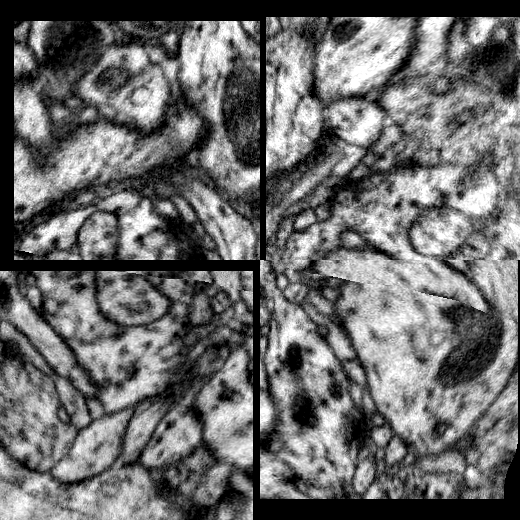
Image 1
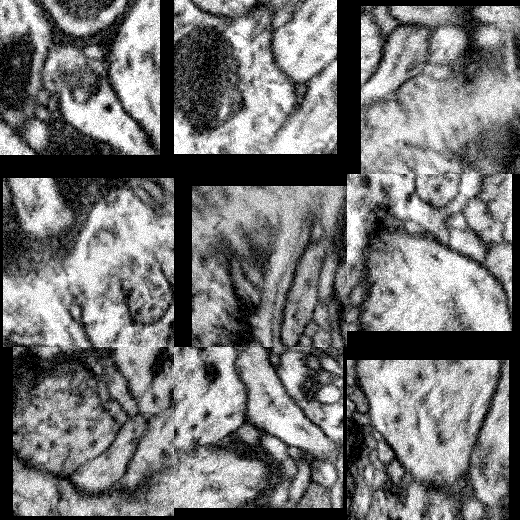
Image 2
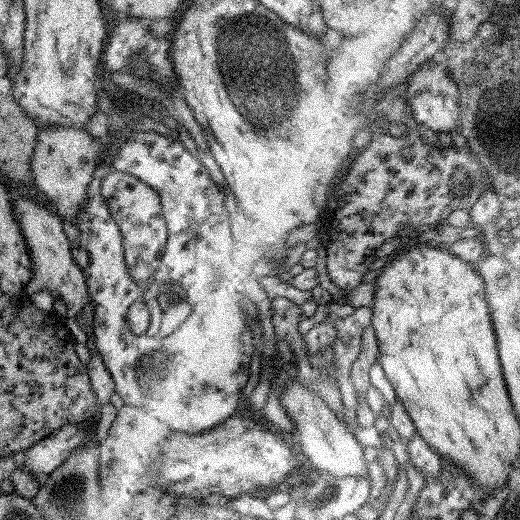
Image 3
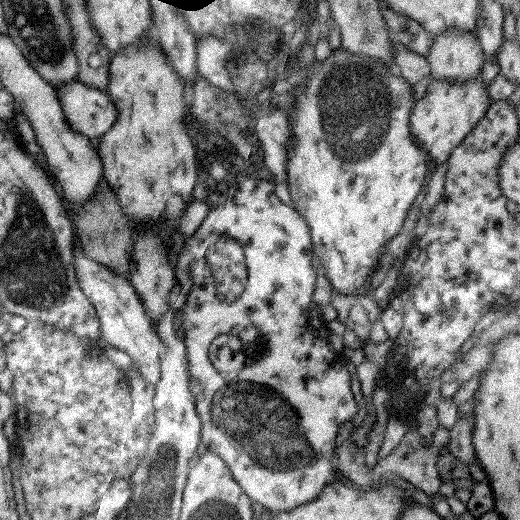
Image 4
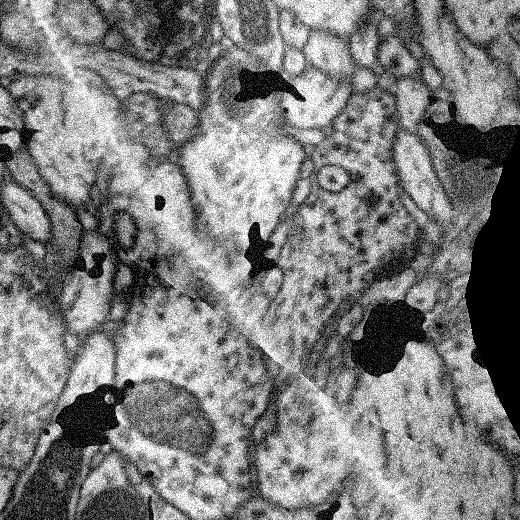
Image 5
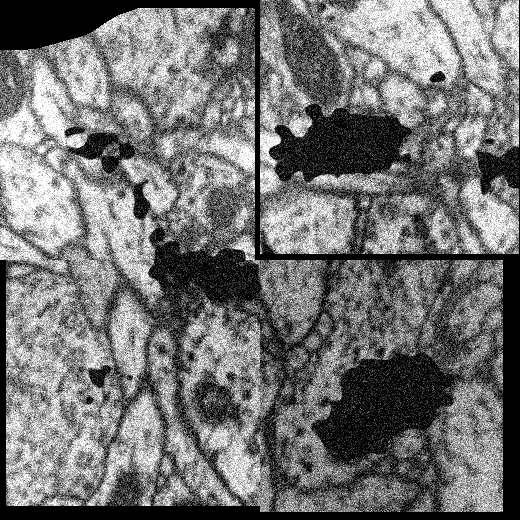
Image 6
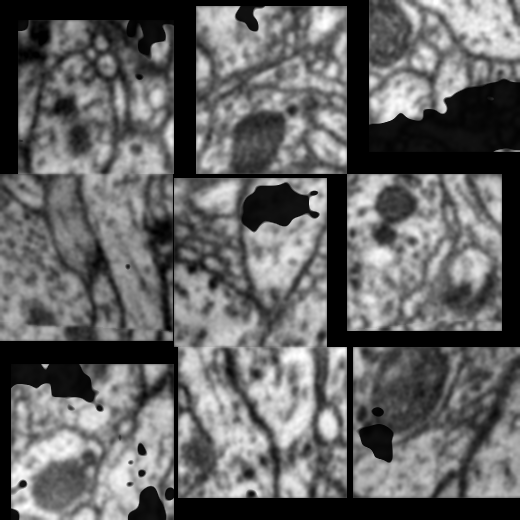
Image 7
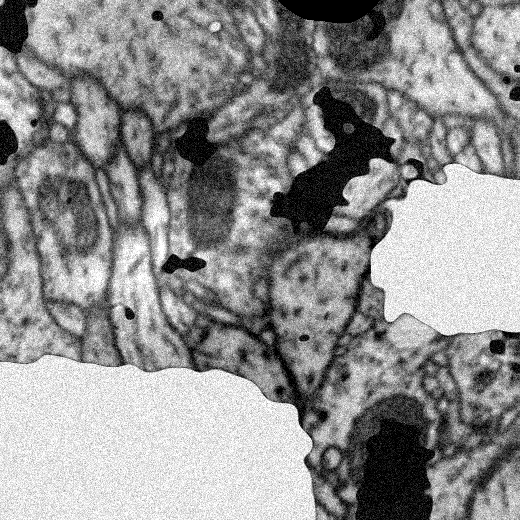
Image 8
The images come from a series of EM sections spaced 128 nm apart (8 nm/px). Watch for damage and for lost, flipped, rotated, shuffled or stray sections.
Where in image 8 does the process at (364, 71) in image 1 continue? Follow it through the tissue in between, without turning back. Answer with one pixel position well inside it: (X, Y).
(362, 184)

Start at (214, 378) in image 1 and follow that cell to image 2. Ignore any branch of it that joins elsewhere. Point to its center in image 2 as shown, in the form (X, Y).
(273, 411)

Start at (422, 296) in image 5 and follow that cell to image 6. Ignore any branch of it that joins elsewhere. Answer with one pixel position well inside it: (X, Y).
(465, 321)

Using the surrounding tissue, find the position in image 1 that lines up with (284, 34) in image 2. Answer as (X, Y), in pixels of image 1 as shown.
(310, 81)

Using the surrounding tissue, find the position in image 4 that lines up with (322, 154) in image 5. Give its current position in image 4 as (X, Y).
(437, 191)

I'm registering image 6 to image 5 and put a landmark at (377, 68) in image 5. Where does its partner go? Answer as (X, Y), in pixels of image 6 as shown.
(447, 94)

